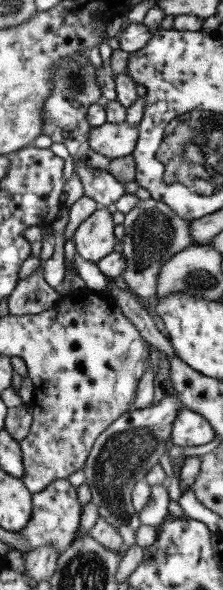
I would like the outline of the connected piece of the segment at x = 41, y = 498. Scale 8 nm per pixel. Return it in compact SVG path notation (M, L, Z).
M56 479L39 492L31 493L31 518L24 525L24 529L17 532L18 536L25 539L30 550L41 545L53 545L59 555L71 544L82 510L75 489L76 487L72 487L65 479Z

